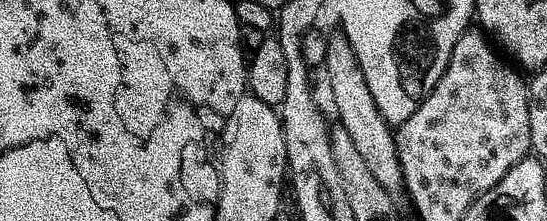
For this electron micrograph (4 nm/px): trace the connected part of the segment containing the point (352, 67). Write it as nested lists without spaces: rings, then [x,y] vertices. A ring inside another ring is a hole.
[[[345,36],[330,38],[326,48],[324,73],[330,77],[330,90],[334,93],[334,106],[338,109],[337,121],[347,128],[349,136],[356,144],[357,151],[364,156],[372,175],[393,196],[401,195],[404,190],[402,161],[398,158],[398,139],[395,131],[384,120],[376,100],[372,98],[372,88],[360,68],[360,60]]]

